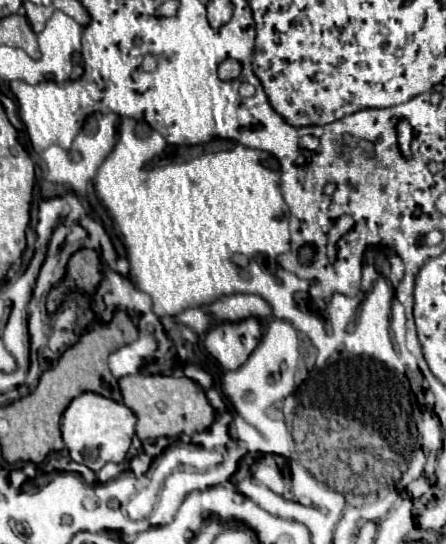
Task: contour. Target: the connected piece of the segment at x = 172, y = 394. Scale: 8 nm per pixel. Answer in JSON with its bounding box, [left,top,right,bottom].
[120,375,214,441]

